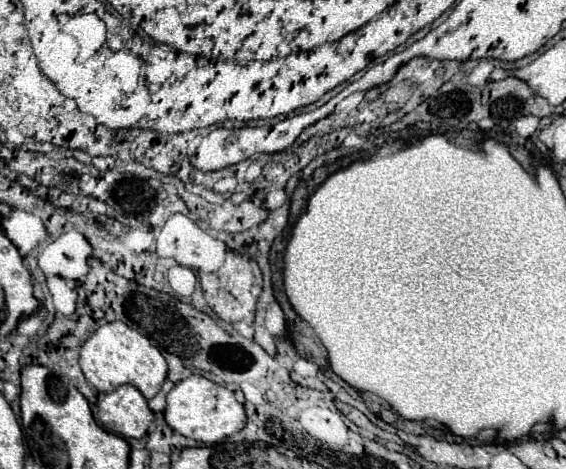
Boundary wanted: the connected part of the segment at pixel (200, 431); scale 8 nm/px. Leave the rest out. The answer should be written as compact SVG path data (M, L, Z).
M189 375L183 381L175 383L175 387L169 391L165 419L177 433L185 437L203 443L215 443L241 431L247 421L247 413L243 405L235 399L233 391L229 391L227 387L211 383L201 375Z

